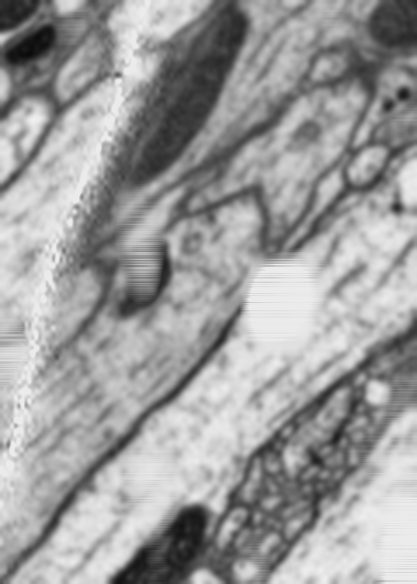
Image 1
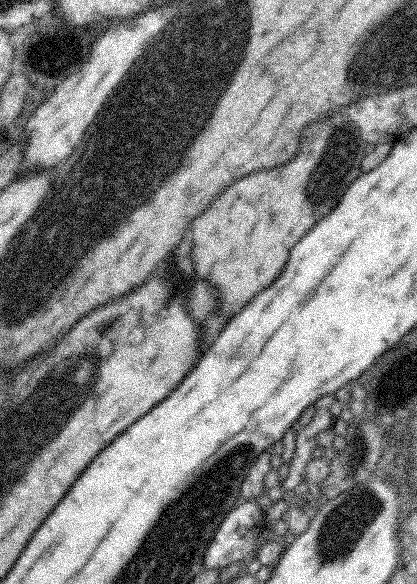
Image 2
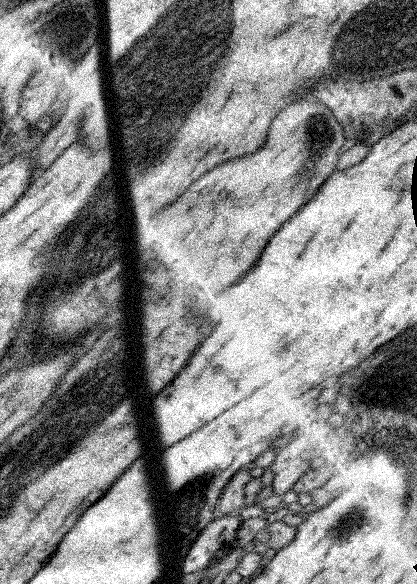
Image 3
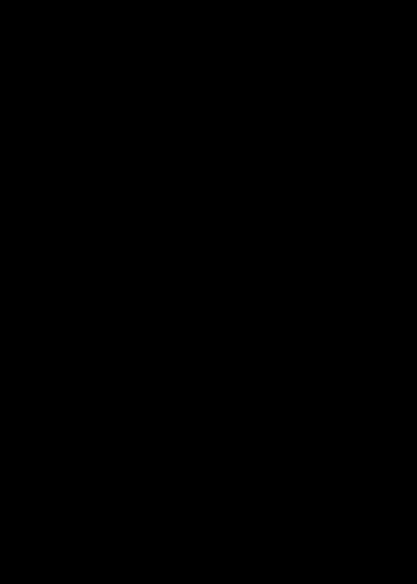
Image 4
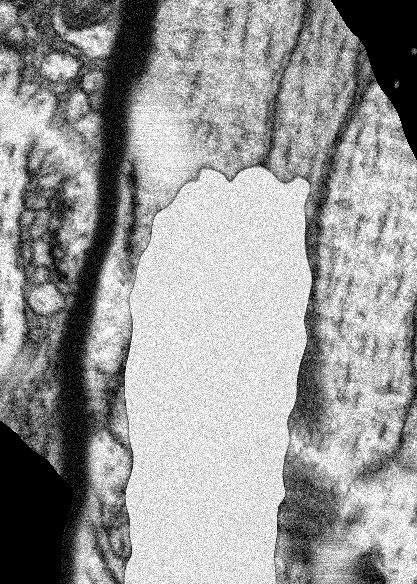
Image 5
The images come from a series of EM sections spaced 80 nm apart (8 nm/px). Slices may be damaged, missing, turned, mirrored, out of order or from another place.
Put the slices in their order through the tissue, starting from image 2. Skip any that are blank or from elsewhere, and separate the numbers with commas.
2, 3, 1, 5

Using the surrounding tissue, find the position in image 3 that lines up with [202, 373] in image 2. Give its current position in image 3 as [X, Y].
[176, 387]

